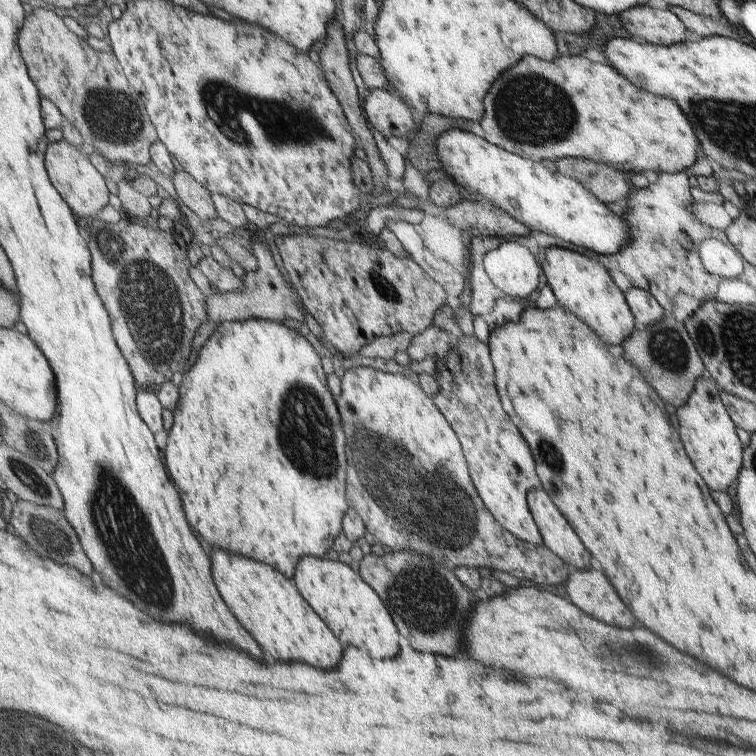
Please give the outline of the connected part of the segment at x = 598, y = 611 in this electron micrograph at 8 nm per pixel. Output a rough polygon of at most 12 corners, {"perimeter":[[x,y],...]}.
{"perimeter":[[573,570],[564,584],[585,614],[631,628],[635,618],[603,572]]}

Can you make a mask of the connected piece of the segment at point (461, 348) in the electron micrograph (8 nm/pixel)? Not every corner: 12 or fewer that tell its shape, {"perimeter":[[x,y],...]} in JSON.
{"perimeter":[[462,335],[430,399],[456,434],[481,502],[525,542],[539,489],[501,408],[488,345]]}

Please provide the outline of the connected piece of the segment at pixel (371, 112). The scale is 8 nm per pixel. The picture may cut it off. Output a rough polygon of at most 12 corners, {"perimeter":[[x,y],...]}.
{"perimeter":[[387,89],[360,101],[366,122],[381,136],[413,128],[410,108]]}

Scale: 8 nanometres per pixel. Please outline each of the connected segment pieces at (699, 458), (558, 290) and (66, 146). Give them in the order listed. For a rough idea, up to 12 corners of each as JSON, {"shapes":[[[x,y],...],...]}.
{"shapes":[[[696,382],[677,408],[681,442],[713,490],[743,463],[714,382]],[[560,247],[540,264],[556,302],[609,344],[635,330],[595,258]],[[67,139],[51,143],[53,184],[77,216],[109,205],[102,172]]]}

